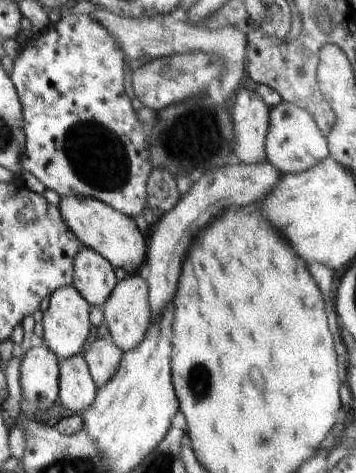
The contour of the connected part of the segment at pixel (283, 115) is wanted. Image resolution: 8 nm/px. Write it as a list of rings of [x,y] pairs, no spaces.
[[[285,101],[270,108],[265,152],[266,160],[283,175],[309,170],[330,156],[326,136],[321,134],[313,117],[301,107]]]

